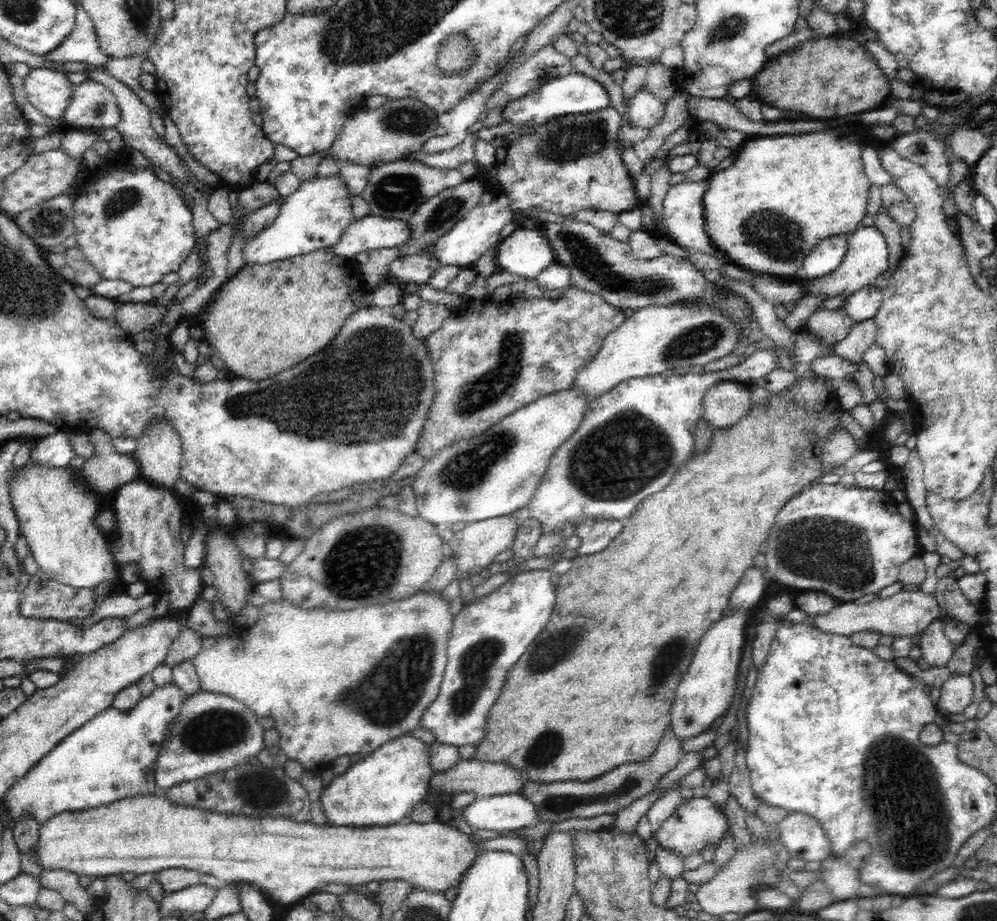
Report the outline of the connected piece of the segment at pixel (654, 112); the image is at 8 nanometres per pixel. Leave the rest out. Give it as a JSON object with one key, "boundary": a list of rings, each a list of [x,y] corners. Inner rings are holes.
{"boundary":[[[641,87],[635,96],[625,102],[627,113],[636,127],[652,130],[664,120],[666,107],[656,96]]]}

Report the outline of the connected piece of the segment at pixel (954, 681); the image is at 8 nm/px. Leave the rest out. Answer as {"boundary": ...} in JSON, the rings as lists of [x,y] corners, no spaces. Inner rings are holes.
{"boundary":[[[952,673],[941,686],[941,695],[936,706],[944,716],[958,714],[971,703],[973,692],[974,684],[970,674]]]}

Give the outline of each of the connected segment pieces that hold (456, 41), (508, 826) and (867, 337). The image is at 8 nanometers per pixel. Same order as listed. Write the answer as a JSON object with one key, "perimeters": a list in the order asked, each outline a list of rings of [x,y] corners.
{"perimeters":[[[[450,34],[438,50],[438,67],[453,75],[459,73],[464,67],[471,63],[471,52],[469,51],[469,38],[465,34]]],[[[520,793],[476,797],[465,808],[466,823],[476,830],[512,831],[539,822],[538,808]]],[[[874,317],[858,322],[850,329],[848,336],[836,344],[834,354],[847,362],[860,364],[863,360],[864,352],[872,344],[875,344],[876,334],[877,325],[874,322]]]]}

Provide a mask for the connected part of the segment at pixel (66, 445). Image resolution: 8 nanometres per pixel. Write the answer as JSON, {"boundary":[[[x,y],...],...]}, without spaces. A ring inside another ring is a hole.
{"boundary":[[[56,431],[54,434],[38,440],[36,446],[30,452],[30,464],[40,464],[46,468],[64,468],[69,467],[70,460],[75,456],[72,443],[70,443],[68,431]]]}

